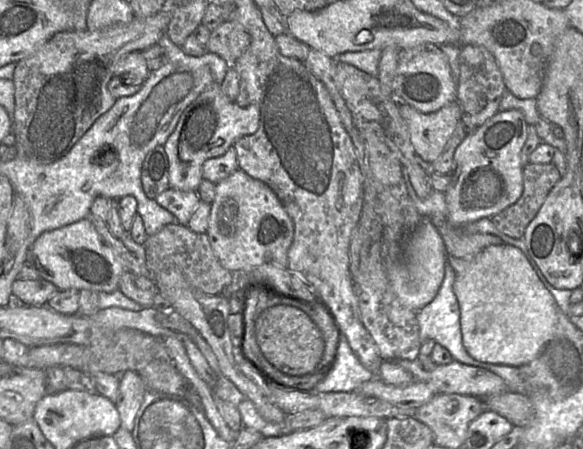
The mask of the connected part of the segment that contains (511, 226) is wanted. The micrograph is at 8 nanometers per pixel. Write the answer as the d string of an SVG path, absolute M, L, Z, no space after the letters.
M527 163L523 168L523 193L513 205L493 216L493 225L503 234L523 239L528 224L534 219L551 189L561 180L552 164Z

